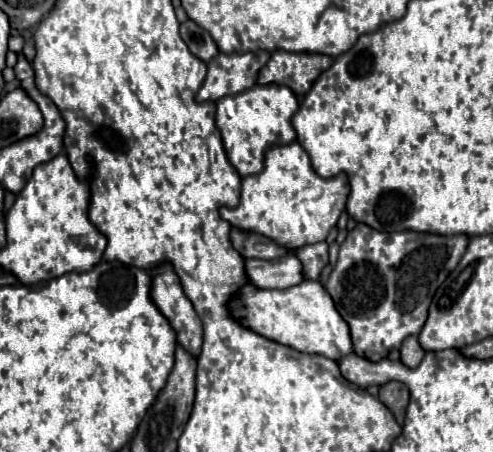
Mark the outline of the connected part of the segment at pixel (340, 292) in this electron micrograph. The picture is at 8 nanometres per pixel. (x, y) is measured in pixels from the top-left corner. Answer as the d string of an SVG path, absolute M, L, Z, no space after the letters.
M363 223L349 231L325 289L351 329L353 351L363 359L381 361L391 347L399 349L405 337L417 335L425 325L433 291L457 267L467 243L467 235L443 239L443 235L415 231L381 233Z

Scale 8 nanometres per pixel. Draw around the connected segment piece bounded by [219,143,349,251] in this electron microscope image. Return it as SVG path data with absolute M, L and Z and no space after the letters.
M299 143L291 145L279 145L271 147L265 153L265 169L257 175L243 177L241 187L241 203L237 207L221 207L219 213L223 219L227 219L237 229L247 229L253 233L261 233L265 237L271 237L277 245L287 245L287 249L301 249L303 245L313 245L317 241L325 241L329 231L335 227L339 215L345 209L349 197L349 181L345 175L337 175L333 179L319 177L309 161L309 155Z

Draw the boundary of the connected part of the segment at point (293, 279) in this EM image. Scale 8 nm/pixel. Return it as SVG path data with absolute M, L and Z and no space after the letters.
M295 253L279 257L279 261L245 259L245 273L257 287L263 289L285 289L303 281L301 261Z

